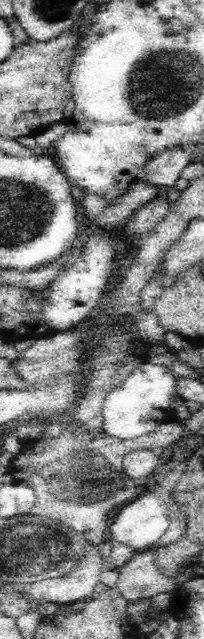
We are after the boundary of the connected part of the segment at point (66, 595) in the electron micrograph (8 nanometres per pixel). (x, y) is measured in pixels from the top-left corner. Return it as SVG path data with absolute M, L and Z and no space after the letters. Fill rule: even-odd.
M98 545L89 547L85 564L80 569L70 572L68 576L42 580L38 584L26 586L26 594L30 602L37 607L40 604L57 604L57 606L71 607L84 604L91 598L94 586L99 582L101 562L103 560Z

